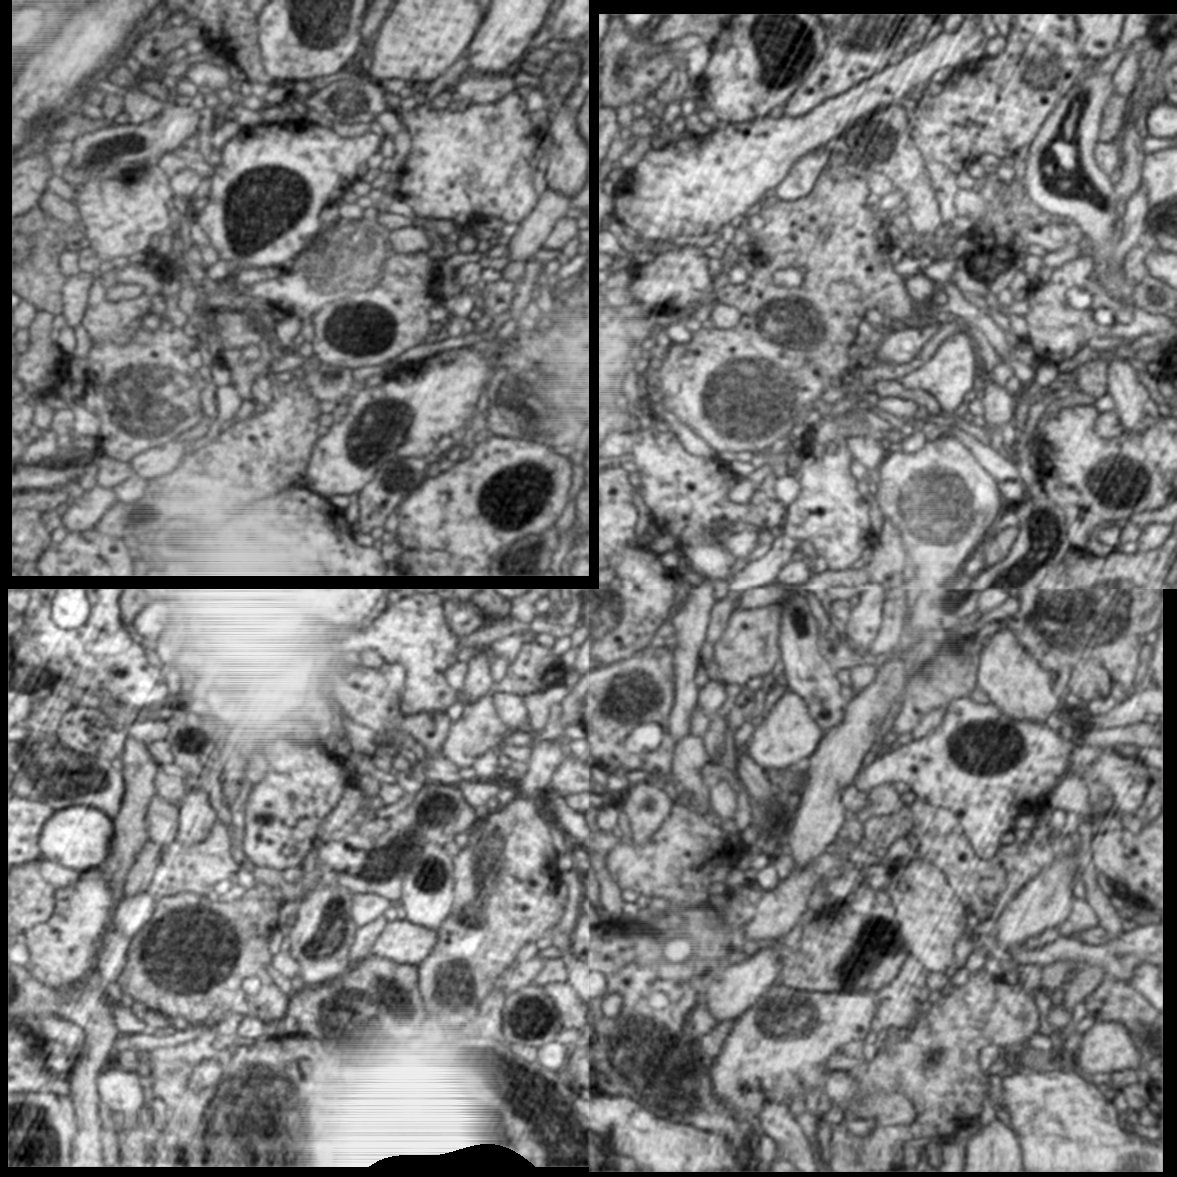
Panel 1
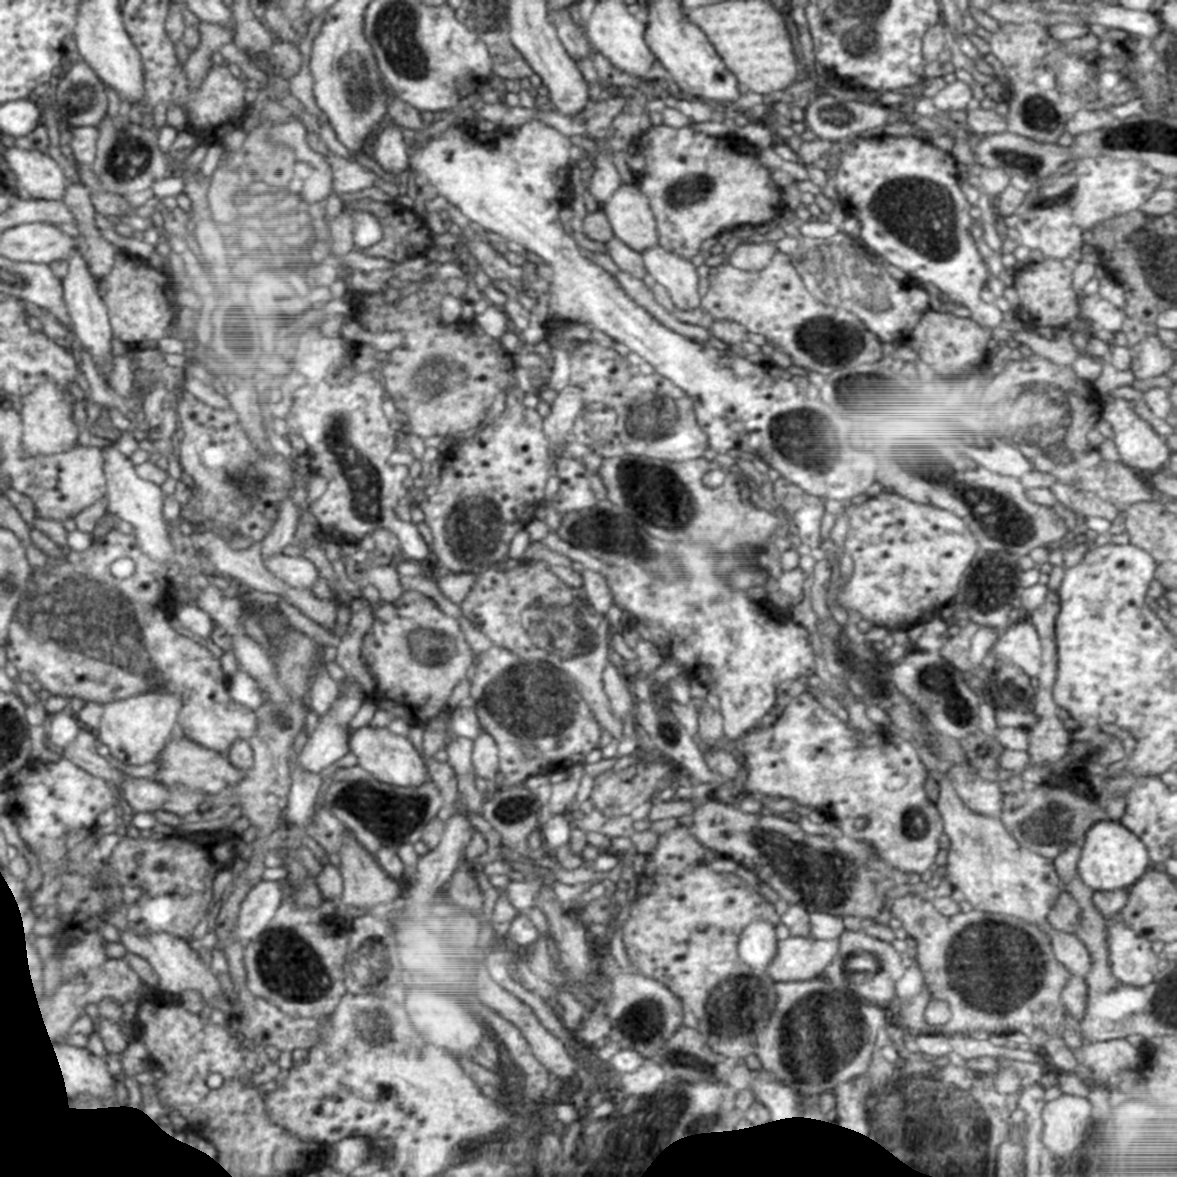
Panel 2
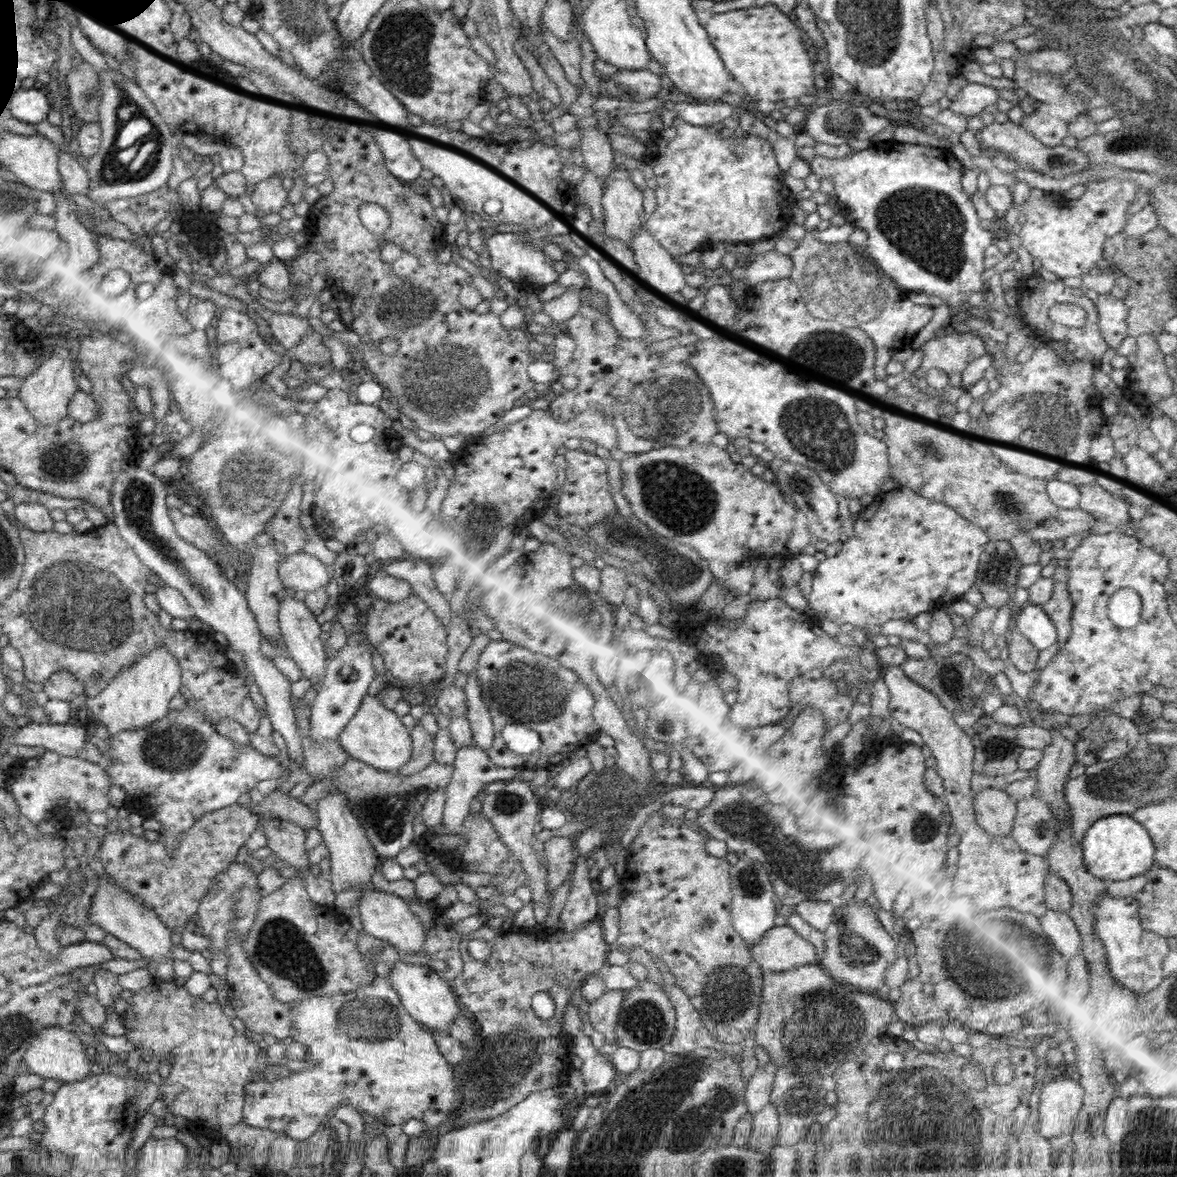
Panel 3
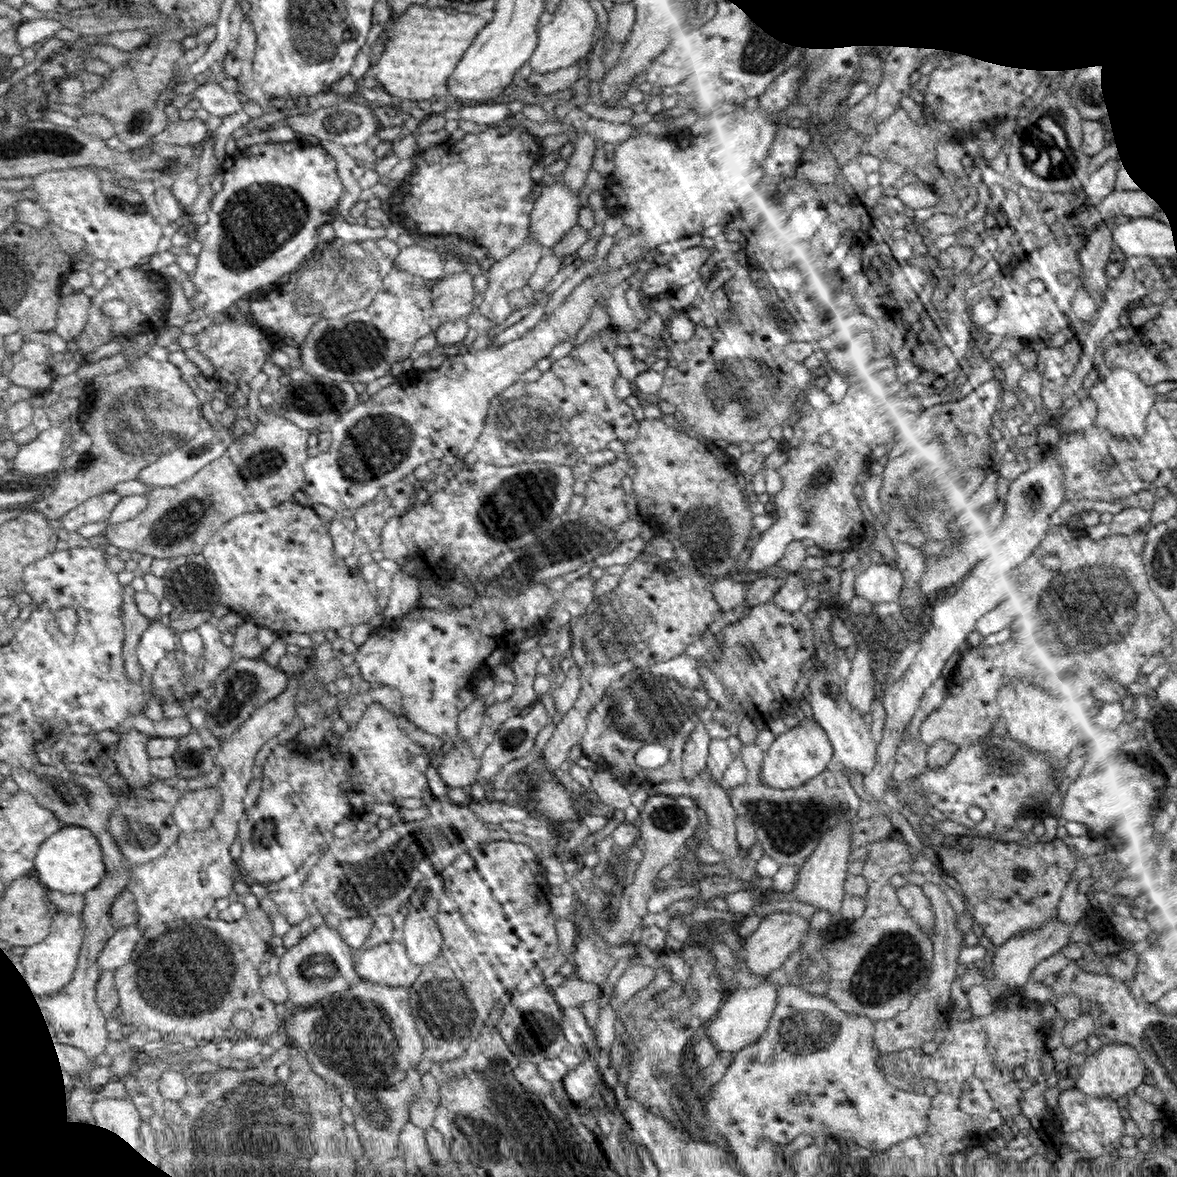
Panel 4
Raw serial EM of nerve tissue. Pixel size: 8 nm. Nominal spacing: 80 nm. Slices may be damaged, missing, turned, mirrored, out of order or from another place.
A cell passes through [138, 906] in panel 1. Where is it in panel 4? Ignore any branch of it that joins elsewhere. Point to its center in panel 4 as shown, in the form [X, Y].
[119, 953]

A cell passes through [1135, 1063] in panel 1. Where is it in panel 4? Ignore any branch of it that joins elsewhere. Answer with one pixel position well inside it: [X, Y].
[1116, 1071]

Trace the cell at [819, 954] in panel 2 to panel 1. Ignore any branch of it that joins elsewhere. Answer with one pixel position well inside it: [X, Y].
[404, 941]

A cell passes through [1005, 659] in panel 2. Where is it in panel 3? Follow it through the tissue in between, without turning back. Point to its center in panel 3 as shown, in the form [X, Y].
[1030, 623]

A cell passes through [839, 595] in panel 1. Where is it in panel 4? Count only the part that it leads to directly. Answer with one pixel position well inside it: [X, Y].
[878, 585]

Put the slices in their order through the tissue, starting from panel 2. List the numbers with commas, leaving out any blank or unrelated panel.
2, 4, 3, 1

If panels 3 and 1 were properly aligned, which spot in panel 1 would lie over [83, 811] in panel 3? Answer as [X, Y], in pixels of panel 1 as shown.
[1074, 811]

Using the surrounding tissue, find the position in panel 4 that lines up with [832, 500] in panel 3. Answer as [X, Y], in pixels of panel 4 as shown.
[359, 515]

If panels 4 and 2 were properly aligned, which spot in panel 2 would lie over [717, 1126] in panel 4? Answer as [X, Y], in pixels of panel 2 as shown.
[463, 1119]

